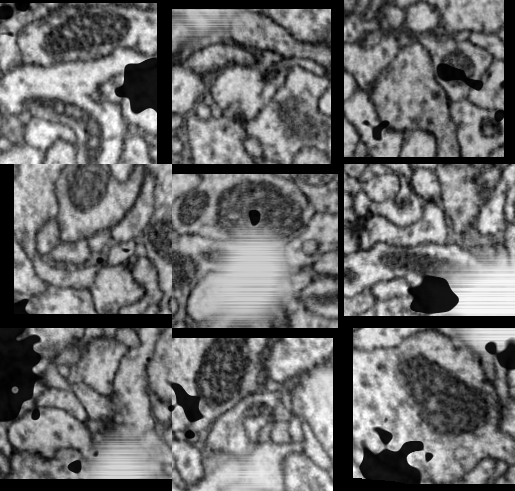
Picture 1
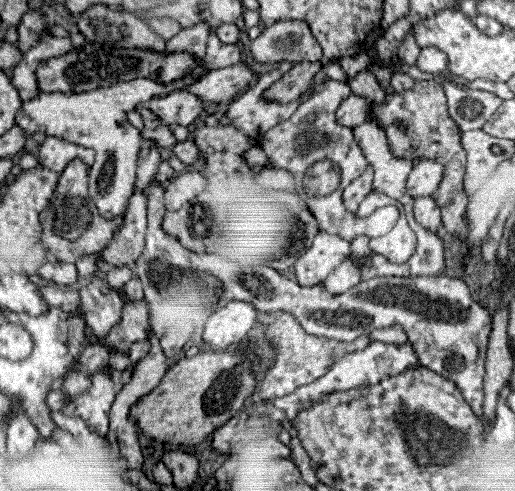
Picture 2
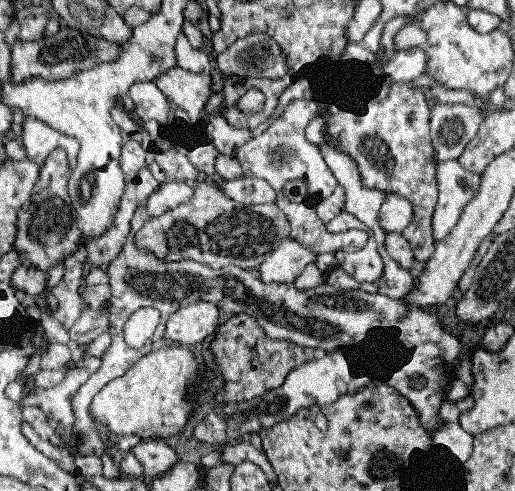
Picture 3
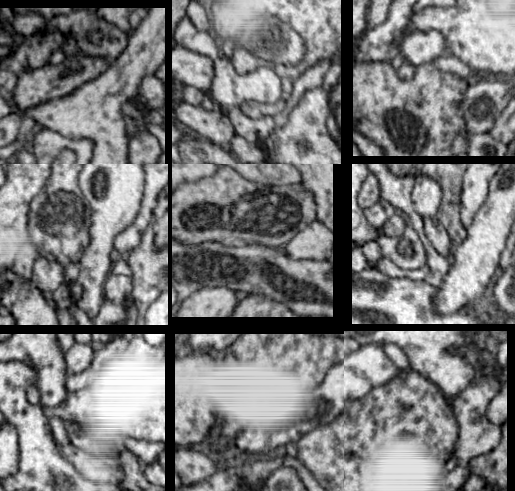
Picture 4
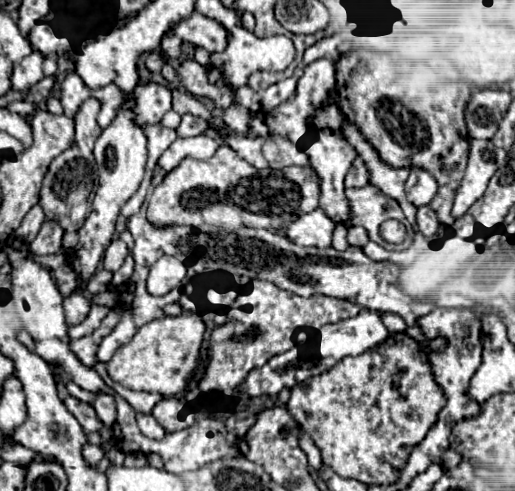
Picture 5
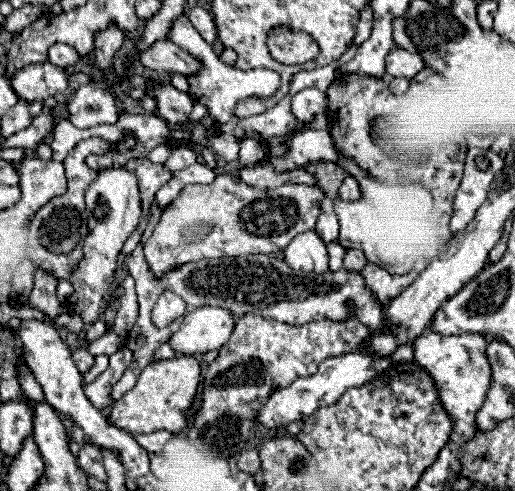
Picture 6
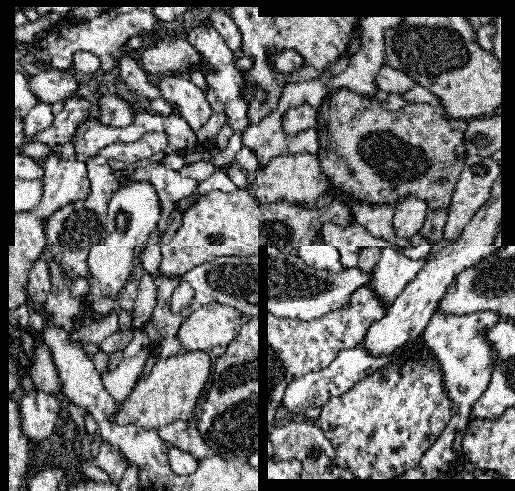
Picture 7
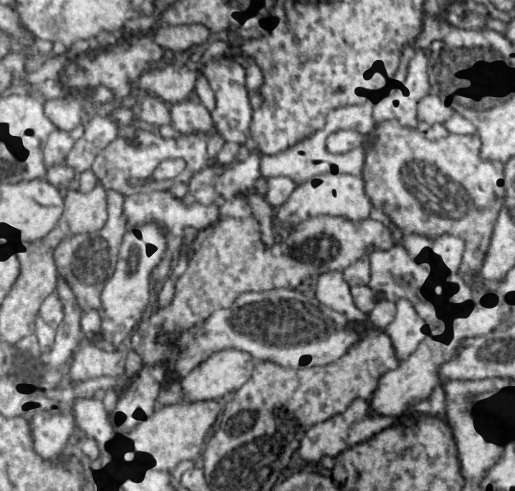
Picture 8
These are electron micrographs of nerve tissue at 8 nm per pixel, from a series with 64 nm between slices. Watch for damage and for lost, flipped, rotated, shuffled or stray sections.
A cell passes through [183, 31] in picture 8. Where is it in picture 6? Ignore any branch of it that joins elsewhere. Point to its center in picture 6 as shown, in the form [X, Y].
[147, 6]

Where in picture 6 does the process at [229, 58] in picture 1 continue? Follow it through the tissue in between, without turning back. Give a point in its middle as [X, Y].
[165, 57]

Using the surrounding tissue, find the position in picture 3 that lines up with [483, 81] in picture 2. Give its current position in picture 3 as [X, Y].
[470, 88]

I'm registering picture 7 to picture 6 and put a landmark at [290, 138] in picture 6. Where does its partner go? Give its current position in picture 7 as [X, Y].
[284, 162]

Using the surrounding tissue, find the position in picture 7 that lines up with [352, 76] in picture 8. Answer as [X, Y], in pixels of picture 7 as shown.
[301, 45]

